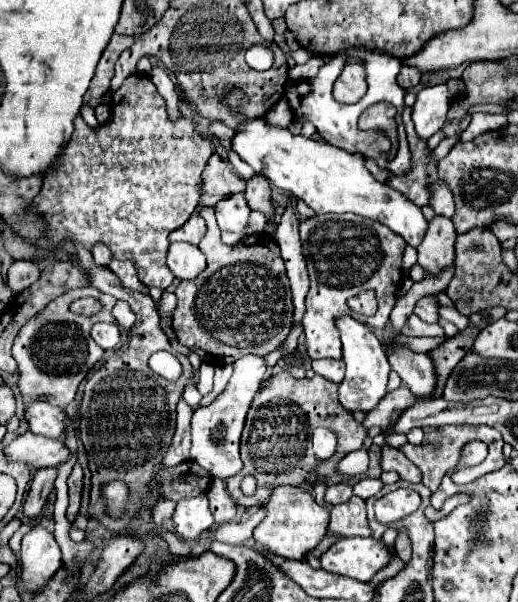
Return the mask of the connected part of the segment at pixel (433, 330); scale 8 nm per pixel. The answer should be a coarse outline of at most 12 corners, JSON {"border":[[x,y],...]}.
{"border":[[418,315],[408,317],[402,335],[444,337],[438,323],[424,323]]}

